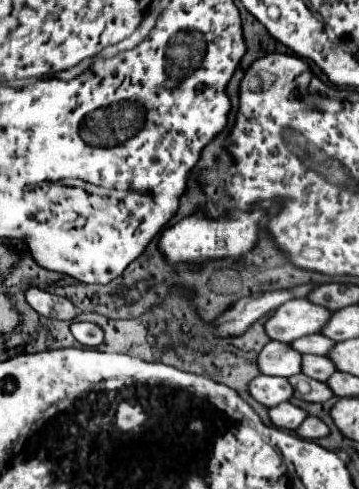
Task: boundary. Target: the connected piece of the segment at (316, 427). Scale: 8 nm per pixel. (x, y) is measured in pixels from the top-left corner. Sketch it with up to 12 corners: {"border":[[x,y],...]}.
{"border":[[307,417],[295,433],[303,439],[329,435],[317,417]]}

